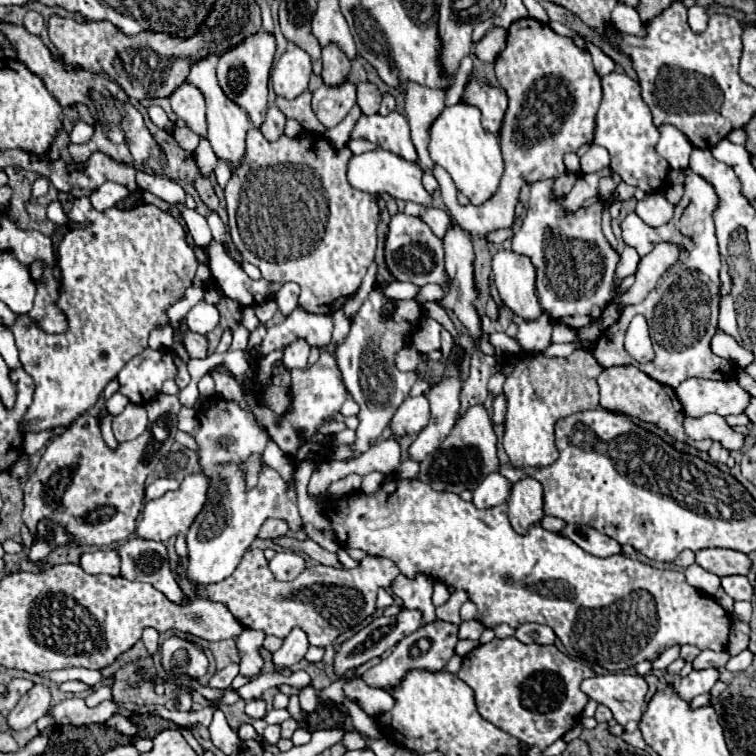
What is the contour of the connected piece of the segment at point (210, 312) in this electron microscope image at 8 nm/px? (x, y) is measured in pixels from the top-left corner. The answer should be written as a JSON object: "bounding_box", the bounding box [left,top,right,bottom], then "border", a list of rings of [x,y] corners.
{"bounding_box":[187,301,219,335],"border":[[[199,301],[187,315],[187,325],[191,331],[197,331],[201,335],[211,333],[219,323],[219,311],[215,305],[207,301]]]}

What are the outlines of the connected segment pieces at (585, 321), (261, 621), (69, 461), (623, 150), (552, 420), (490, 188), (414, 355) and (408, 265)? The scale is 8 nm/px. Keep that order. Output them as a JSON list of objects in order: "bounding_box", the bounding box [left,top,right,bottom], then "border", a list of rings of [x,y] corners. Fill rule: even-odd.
[{"bounding_box":[513,179,617,329],"border":[[[551,179],[533,183],[529,197],[529,211],[521,223],[521,229],[513,235],[513,251],[529,255],[535,271],[537,271],[537,291],[539,303],[543,311],[549,313],[551,319],[565,323],[573,329],[581,329],[601,317],[601,309],[613,299],[613,271],[617,265],[617,253],[609,249],[605,235],[601,231],[601,205],[591,205],[589,209],[579,209],[575,215],[563,219],[561,199],[551,201]]]},{"bounding_box":[177,549,399,647],"border":[[[249,549],[231,577],[221,583],[197,585],[187,577],[187,565],[179,559],[177,575],[193,585],[193,591],[201,599],[209,599],[225,605],[233,617],[247,629],[259,629],[267,635],[283,637],[293,627],[301,627],[309,635],[309,643],[325,647],[333,643],[343,631],[353,629],[363,619],[375,613],[377,591],[389,587],[393,575],[399,569],[393,561],[381,557],[365,557],[355,569],[333,569],[325,565],[307,567],[297,579],[281,583],[269,571],[269,561],[261,549]]]},{"bounding_box":[23,393,181,547],"border":[[[159,393],[147,403],[149,427],[145,433],[133,441],[119,443],[117,449],[105,443],[97,417],[87,413],[77,417],[65,433],[53,437],[25,487],[23,521],[31,533],[35,535],[39,519],[49,517],[73,533],[77,545],[101,547],[125,541],[137,525],[137,515],[145,499],[145,479],[153,473],[159,459],[169,453],[175,441],[179,409],[181,403],[177,395]],[[153,427],[165,429],[167,439],[157,441],[153,437]]]},{"bounding_box":[595,73,669,193],"border":[[[609,73],[601,79],[603,101],[597,113],[595,143],[605,147],[611,155],[611,169],[621,175],[621,179],[645,193],[657,191],[669,173],[669,163],[655,153],[655,143],[659,141],[659,129],[653,127],[649,117],[649,107],[641,99],[639,83],[627,75]]]},{"bounding_box":[503,349,603,467],"border":[[[579,349],[567,357],[545,357],[543,353],[511,355],[503,363],[513,367],[503,383],[507,399],[503,447],[515,467],[551,465],[559,455],[553,437],[555,423],[577,411],[599,407],[597,377],[603,373],[603,367],[593,353]]]},{"bounding_box":[429,103,503,203],"border":[[[455,103],[441,111],[441,115],[429,127],[429,153],[435,163],[449,171],[455,181],[455,187],[469,197],[471,203],[483,203],[497,191],[497,183],[503,171],[503,157],[499,139],[485,131],[481,125],[481,113],[475,105],[469,103]]]},{"bounding_box":[397,345,421,371],"border":[[[413,345],[403,347],[397,353],[397,367],[401,371],[415,371],[419,365],[421,365],[421,357],[419,357],[419,351]]]},{"bounding_box":[385,213,449,285],"border":[[[397,213],[391,217],[389,223],[389,235],[385,241],[385,261],[391,269],[391,273],[397,277],[397,281],[409,281],[415,285],[447,285],[449,275],[445,271],[445,249],[443,241],[433,235],[429,225],[421,217],[407,217],[403,213]]]}]

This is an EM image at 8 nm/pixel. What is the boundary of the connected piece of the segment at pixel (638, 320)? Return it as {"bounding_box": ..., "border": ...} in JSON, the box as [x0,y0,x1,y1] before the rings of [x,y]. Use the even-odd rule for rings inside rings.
{"bounding_box":[625,315,655,363],"border":[[[642,315],[635,316],[630,323],[625,337],[625,349],[639,363],[649,363],[655,357],[649,326]]]}

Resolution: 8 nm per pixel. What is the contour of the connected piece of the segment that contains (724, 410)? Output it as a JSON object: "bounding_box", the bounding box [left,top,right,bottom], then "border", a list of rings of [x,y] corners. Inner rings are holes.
{"bounding_box":[675,379,749,419],"border":[[[685,379],[675,389],[675,393],[683,405],[685,415],[693,419],[703,417],[707,413],[717,413],[721,417],[739,415],[749,403],[749,393],[745,393],[735,379]]]}

